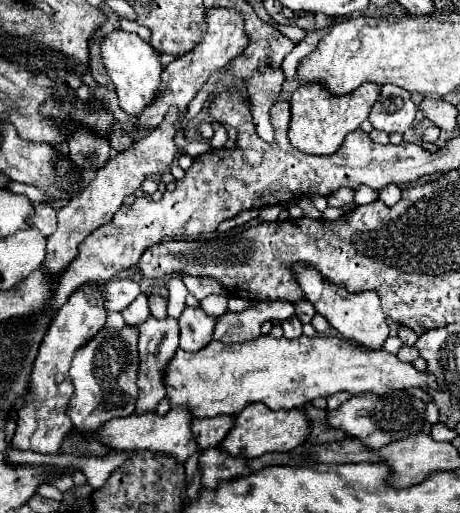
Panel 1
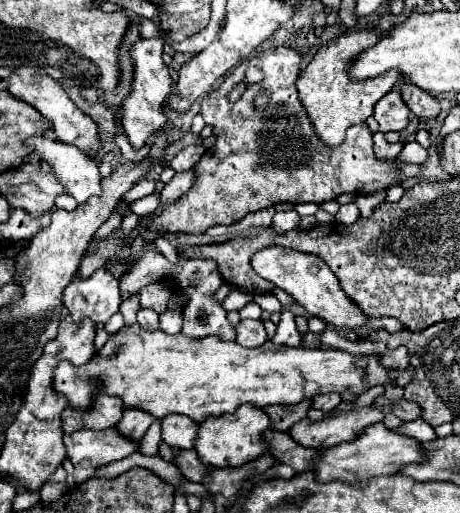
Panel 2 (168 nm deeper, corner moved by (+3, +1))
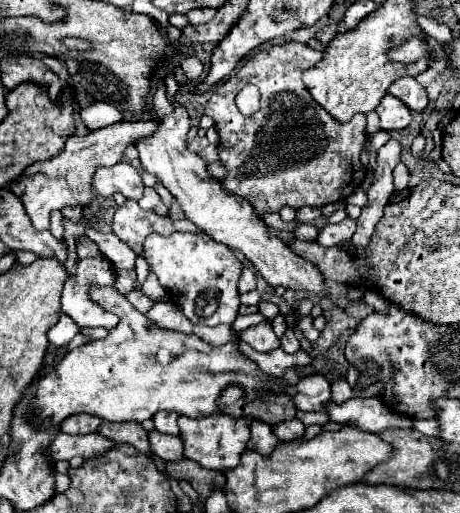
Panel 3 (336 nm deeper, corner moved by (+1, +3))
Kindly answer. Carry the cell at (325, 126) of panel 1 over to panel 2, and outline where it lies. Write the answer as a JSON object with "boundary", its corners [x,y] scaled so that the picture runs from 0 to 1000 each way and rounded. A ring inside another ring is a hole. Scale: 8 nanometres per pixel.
{"boundary":[[[778,57],[778,60],[761,60],[752,68],[730,72],[722,84],[700,88],[691,96],[691,103],[674,119],[674,127],[652,142],[652,150],[643,158],[652,201],[661,205],[661,212],[670,220],[683,259],[713,287],[739,287],[748,279],[752,251],[765,244],[791,240],[809,224],[817,197],[830,193],[861,166],[861,158],[870,158],[870,146],[861,146],[861,138],[843,138],[826,150],[791,154],[783,162],[765,162],[752,146],[757,115],[778,107],[791,92],[804,92],[809,84],[817,84],[826,76],[826,68],[830,68],[830,60]]]}

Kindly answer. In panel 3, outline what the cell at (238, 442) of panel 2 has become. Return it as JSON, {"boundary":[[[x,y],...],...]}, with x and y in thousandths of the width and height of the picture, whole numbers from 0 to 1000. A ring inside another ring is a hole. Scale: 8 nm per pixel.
{"boundary":[[[452,809],[435,817],[391,813],[387,836],[391,836],[391,856],[400,864],[400,891],[426,899],[448,914],[470,914],[470,918],[504,914],[509,906],[517,906],[522,883],[535,875],[543,821],[548,817],[535,821],[535,817],[509,817],[496,809]]]}

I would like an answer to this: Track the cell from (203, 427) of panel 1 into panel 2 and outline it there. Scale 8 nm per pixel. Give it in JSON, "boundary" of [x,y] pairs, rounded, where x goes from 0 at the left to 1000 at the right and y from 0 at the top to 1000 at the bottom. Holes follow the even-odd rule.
{"boundary":[[[365,809],[352,817],[352,856],[370,871],[422,875],[426,852],[430,852],[430,825],[422,825],[404,809]]]}

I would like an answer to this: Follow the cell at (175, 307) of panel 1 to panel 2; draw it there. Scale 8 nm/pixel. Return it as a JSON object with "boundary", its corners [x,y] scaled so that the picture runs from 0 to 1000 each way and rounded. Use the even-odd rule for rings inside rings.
{"boundary":[[[361,606],[348,614],[348,641],[357,649],[383,653],[383,649],[391,649],[391,637],[396,637],[396,610],[391,606]]]}

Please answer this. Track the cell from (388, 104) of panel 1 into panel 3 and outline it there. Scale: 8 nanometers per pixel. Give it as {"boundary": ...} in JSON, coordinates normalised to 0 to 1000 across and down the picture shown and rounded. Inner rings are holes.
{"boundary":[[[848,185],[830,189],[826,205],[817,209],[817,220],[826,224],[826,248],[835,255],[874,255],[896,236],[896,216],[874,197]]]}

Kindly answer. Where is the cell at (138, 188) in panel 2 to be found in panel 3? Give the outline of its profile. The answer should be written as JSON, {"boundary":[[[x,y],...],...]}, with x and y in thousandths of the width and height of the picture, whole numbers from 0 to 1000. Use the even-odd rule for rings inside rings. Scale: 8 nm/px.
{"boundary":[[[261,318],[239,329],[222,326],[204,341],[204,376],[213,384],[243,384],[252,372],[261,372],[274,388],[309,388],[313,357],[283,318]]]}

